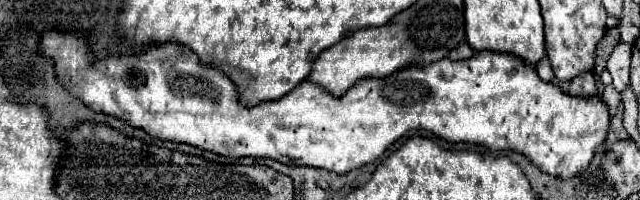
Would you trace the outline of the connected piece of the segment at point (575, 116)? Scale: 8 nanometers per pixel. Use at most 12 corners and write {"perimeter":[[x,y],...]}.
{"perimeter":[[41,38],[87,108],[227,158],[345,174],[397,138],[571,178],[609,112],[511,54],[303,80],[245,106],[175,40]]}

